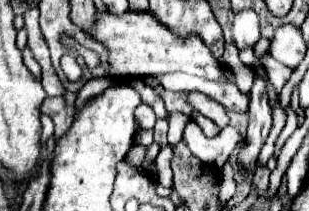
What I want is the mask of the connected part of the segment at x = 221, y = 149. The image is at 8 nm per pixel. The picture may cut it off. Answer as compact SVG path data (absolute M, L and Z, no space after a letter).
M193 121L185 127L183 139L195 157L215 167L223 167L223 163L231 157L233 149L243 141L243 137L231 125L227 125L217 137L209 139L203 135L201 127Z

